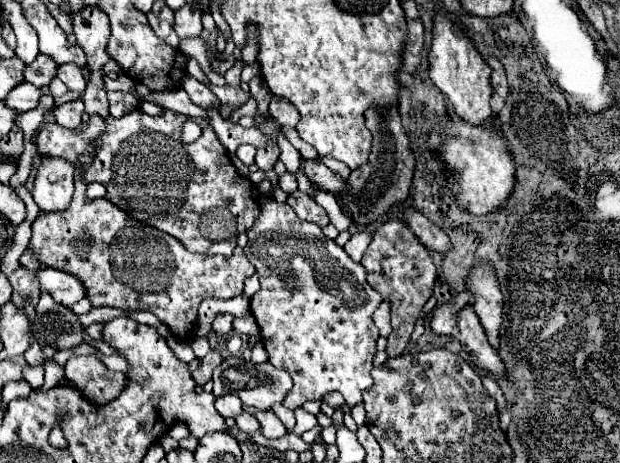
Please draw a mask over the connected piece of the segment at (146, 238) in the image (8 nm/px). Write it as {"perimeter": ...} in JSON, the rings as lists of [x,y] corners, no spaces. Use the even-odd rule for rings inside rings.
{"perimeter":[[[91,139],[87,145],[87,151],[79,157],[79,163],[75,165],[75,193],[71,199],[71,205],[67,211],[51,211],[51,213],[39,213],[39,217],[33,223],[33,237],[29,247],[33,253],[41,259],[45,267],[65,271],[69,275],[79,277],[83,287],[87,287],[87,299],[93,307],[109,305],[119,309],[147,309],[155,313],[177,339],[189,341],[195,333],[195,321],[197,321],[197,307],[203,299],[231,299],[243,293],[243,281],[255,273],[255,267],[251,261],[245,259],[245,253],[241,247],[235,247],[235,253],[231,257],[223,255],[199,255],[187,251],[175,237],[161,233],[155,227],[149,227],[145,223],[139,223],[131,219],[123,209],[115,207],[109,199],[89,199],[85,195],[87,181],[83,179],[83,167],[95,159],[95,151],[99,147],[97,139]]]}

